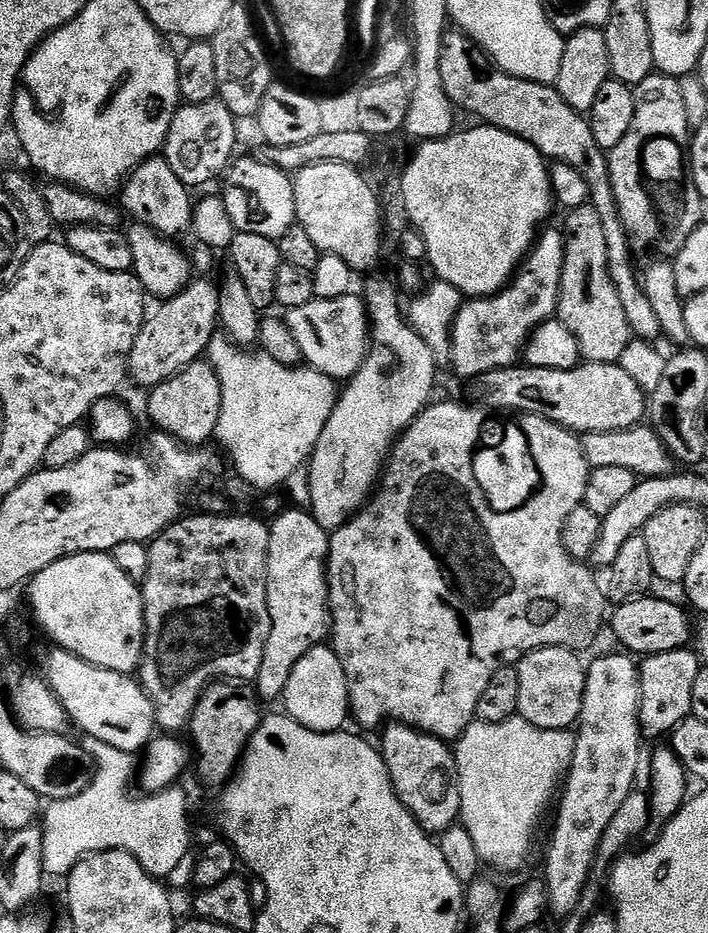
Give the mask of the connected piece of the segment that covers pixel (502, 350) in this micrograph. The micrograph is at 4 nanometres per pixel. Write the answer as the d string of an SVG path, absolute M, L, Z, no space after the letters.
M548 226L539 233L511 284L494 296L469 299L452 327L452 368L464 382L492 370L511 368L521 363L528 339L546 321L557 315L564 266L564 233Z

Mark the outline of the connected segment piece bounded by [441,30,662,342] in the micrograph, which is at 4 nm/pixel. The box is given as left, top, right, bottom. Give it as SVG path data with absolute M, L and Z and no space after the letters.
M448 30L444 35L441 48L441 74L442 83L446 94L461 113L469 112L472 116L477 116L477 121L483 122L490 128L501 128L526 142L533 144L535 148L545 158L545 161L553 162L557 165L572 167L580 172L582 178L586 180L589 187L588 199L594 210L598 210L598 218L602 218L602 227L606 233L606 254L608 255L608 265L610 266L610 276L614 282L614 288L618 290L618 298L622 301L622 310L626 310L626 322L630 326L633 337L638 340L656 342L661 339L662 333L658 324L658 317L650 307L650 298L646 298L646 290L642 283L641 273L636 272L636 264L632 261L632 251L634 245L628 239L628 231L622 222L622 214L618 210L618 198L614 198L614 186L610 182L610 166L608 165L608 152L600 148L598 142L594 140L594 130L592 129L589 117L585 113L574 110L566 98L551 84L539 84L529 80L520 80L517 76L511 76L504 72L488 56L480 45L476 44L465 32L459 30Z

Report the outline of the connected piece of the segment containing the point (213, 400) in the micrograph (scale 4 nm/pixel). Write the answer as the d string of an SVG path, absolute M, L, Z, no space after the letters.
M201 358L195 364L186 366L174 378L162 382L157 388L151 389L148 396L148 416L156 423L155 427L167 436L172 436L185 446L204 446L207 440L211 441L216 435L218 414L222 414L222 386L218 382L218 374L208 363Z

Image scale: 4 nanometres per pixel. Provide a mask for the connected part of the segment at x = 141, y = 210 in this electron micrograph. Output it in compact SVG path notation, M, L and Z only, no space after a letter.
M157 154L150 160L143 160L124 182L118 200L124 203L123 211L136 219L137 225L150 228L153 232L160 233L165 238L176 238L179 232L184 232L193 227L193 193L170 170L170 162L163 155Z

